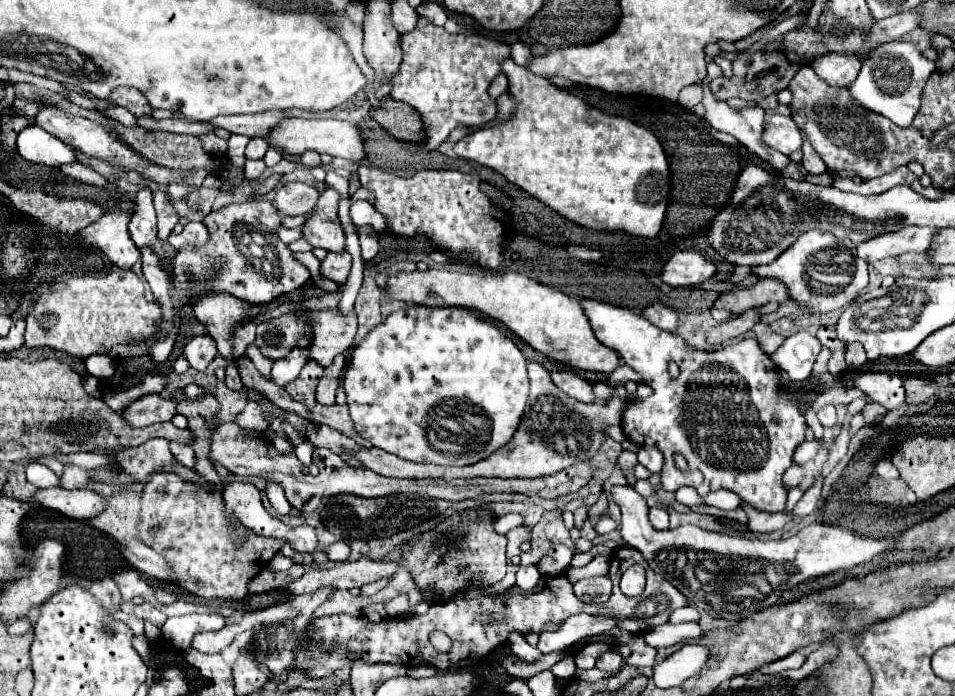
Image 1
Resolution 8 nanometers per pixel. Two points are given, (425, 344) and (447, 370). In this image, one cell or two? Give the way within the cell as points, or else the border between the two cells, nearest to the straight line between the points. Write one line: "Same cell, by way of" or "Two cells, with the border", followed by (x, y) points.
Same cell, by way of (441, 357), (455, 362)

